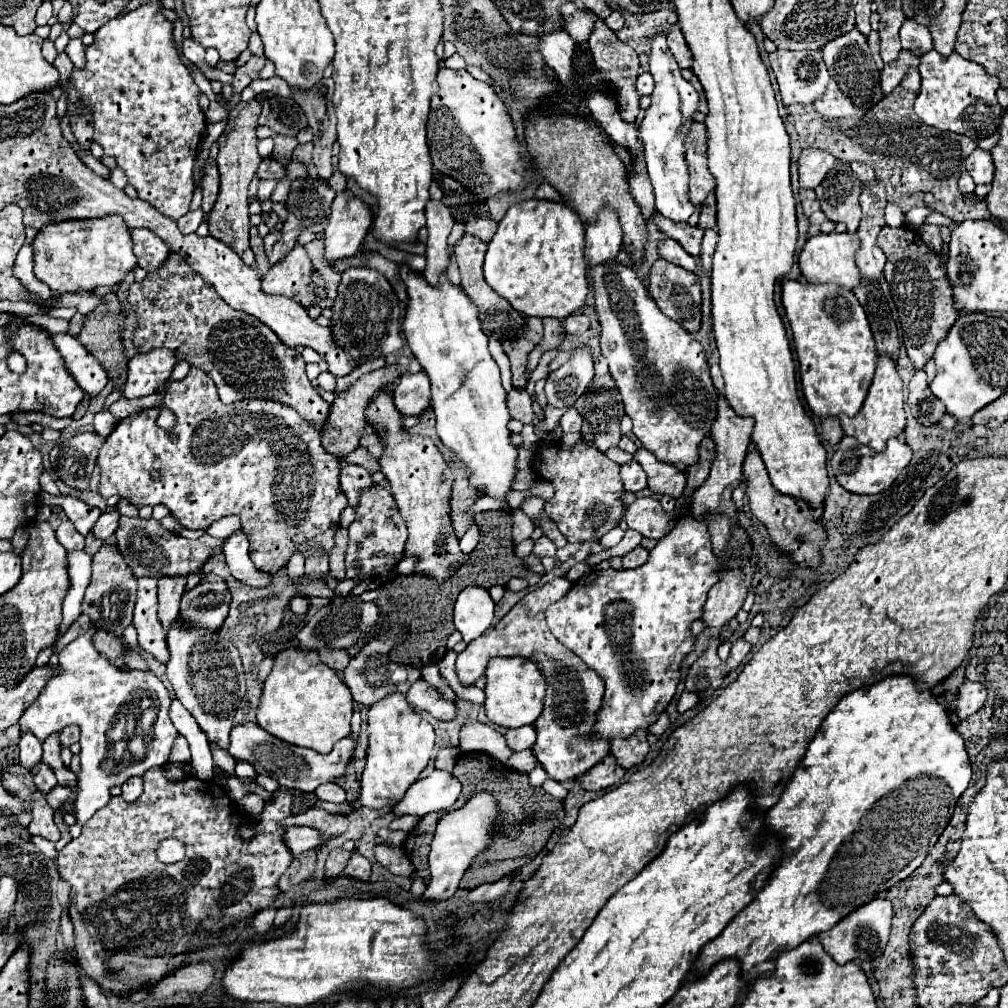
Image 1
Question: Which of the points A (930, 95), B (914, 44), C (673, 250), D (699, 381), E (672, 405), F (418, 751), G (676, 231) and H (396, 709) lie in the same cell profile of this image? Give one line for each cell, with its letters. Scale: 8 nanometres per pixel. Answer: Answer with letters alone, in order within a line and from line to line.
A
B
C
D E
F H
G

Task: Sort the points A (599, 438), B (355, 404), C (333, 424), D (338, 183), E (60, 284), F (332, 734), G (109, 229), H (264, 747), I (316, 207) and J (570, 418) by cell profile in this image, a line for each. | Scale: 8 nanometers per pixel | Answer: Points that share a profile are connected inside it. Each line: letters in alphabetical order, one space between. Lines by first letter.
A
B C
D
E G
F
H
I
J

